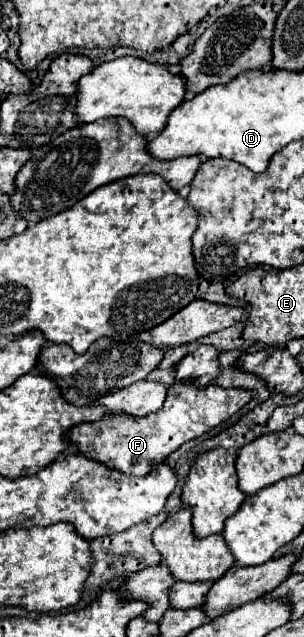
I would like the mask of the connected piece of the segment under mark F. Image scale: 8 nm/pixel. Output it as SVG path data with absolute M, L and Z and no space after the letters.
M177 382L169 388L163 408L155 414L143 418L127 414L107 414L97 422L77 424L67 432L67 438L77 446L79 454L95 462L101 462L123 474L147 476L153 464L165 462L165 458L175 452L183 442L193 440L231 418L247 404L249 398L251 392L241 392L241 388L197 388L195 384Z

